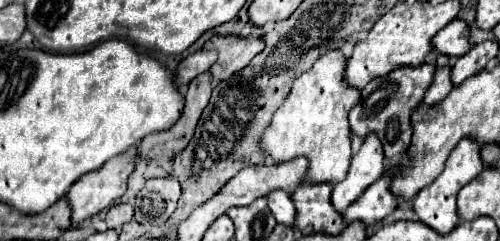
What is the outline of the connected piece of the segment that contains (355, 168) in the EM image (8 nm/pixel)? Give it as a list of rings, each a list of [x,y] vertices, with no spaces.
[[[370,133],[370,137],[364,139],[362,149],[358,155],[352,157],[348,175],[344,181],[334,185],[332,189],[332,205],[338,213],[344,213],[344,209],[372,185],[372,181],[378,181],[384,173],[384,151],[380,139]]]

